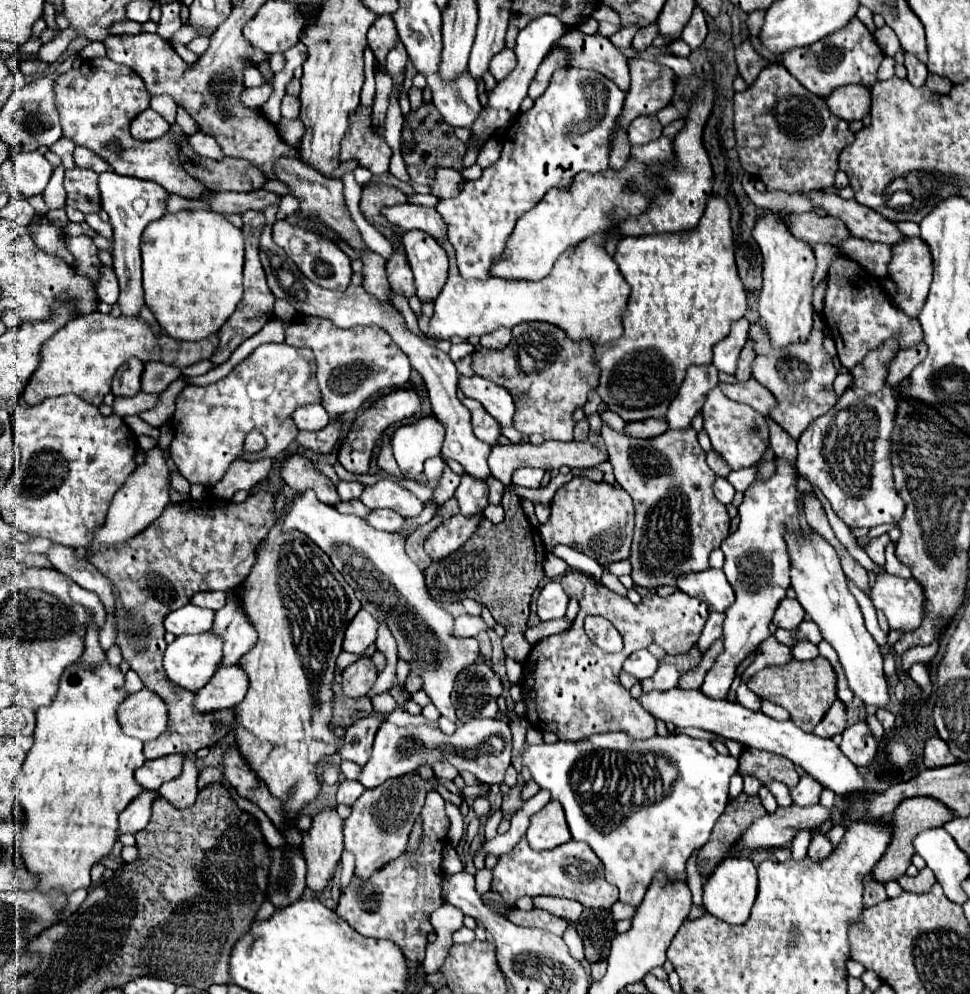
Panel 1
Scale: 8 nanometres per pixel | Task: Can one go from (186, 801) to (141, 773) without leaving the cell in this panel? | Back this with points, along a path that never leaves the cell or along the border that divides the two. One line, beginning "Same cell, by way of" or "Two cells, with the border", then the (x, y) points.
Two cells, with the border (158, 791), (166, 782), (172, 781), (174, 780), (174, 778), (178, 778), (178, 776), (182, 774), (186, 756)

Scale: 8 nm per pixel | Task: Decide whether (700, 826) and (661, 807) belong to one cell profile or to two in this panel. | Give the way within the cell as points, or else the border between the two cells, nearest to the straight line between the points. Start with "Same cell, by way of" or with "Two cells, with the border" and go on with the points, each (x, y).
Same cell, by way of (681, 821)

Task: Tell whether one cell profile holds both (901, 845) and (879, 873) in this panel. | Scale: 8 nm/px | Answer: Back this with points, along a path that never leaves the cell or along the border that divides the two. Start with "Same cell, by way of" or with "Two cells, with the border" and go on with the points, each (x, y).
Same cell, by way of (889, 859)

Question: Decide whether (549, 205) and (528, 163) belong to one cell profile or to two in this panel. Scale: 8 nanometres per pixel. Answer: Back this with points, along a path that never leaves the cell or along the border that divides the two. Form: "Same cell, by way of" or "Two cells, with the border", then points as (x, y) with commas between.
Two cells, with the border (507, 240), (508, 236), (512, 234), (516, 222), (528, 210), (532, 210), (550, 190), (567, 190), (573, 184), (575, 177), (583, 171), (595, 174)

